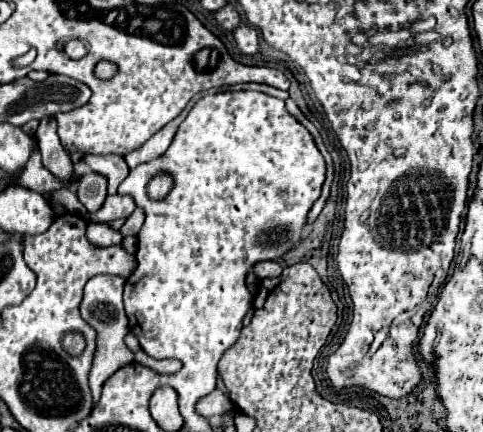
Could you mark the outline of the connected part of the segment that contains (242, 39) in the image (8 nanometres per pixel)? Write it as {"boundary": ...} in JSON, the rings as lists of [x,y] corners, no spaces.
{"boundary":[[[238,25],[234,29],[234,41],[244,55],[254,55],[258,51],[258,35],[252,25]]]}

